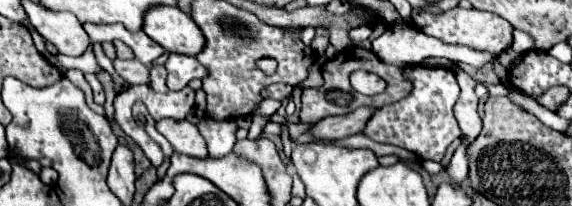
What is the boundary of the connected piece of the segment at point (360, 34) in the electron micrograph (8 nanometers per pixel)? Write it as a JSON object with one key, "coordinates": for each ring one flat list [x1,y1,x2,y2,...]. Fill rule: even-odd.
{"coordinates":[[360,25,360,27,356,27,356,29,350,29,350,33,348,33,348,37,350,37,350,41,354,43,354,45,358,45,360,41,364,41,364,39,368,39,370,37,370,27,366,27,366,25]]}

